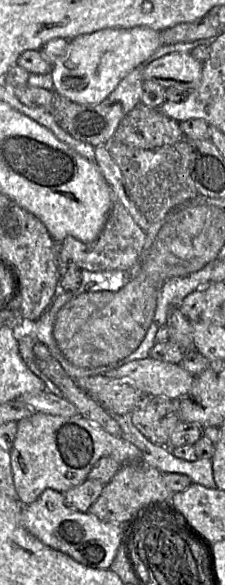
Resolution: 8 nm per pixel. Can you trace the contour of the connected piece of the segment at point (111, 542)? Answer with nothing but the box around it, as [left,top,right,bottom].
[22,489,123,569]

